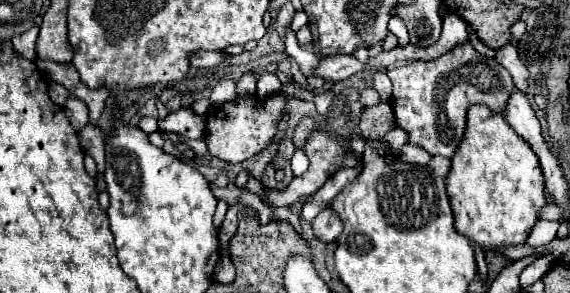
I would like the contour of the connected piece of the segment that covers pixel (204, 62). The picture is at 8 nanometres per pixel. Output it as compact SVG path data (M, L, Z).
M223 50L197 52L195 56L191 56L191 66L193 66L193 68L215 68L215 66L221 64L225 58L233 58L233 56L227 54L227 52L223 52Z

